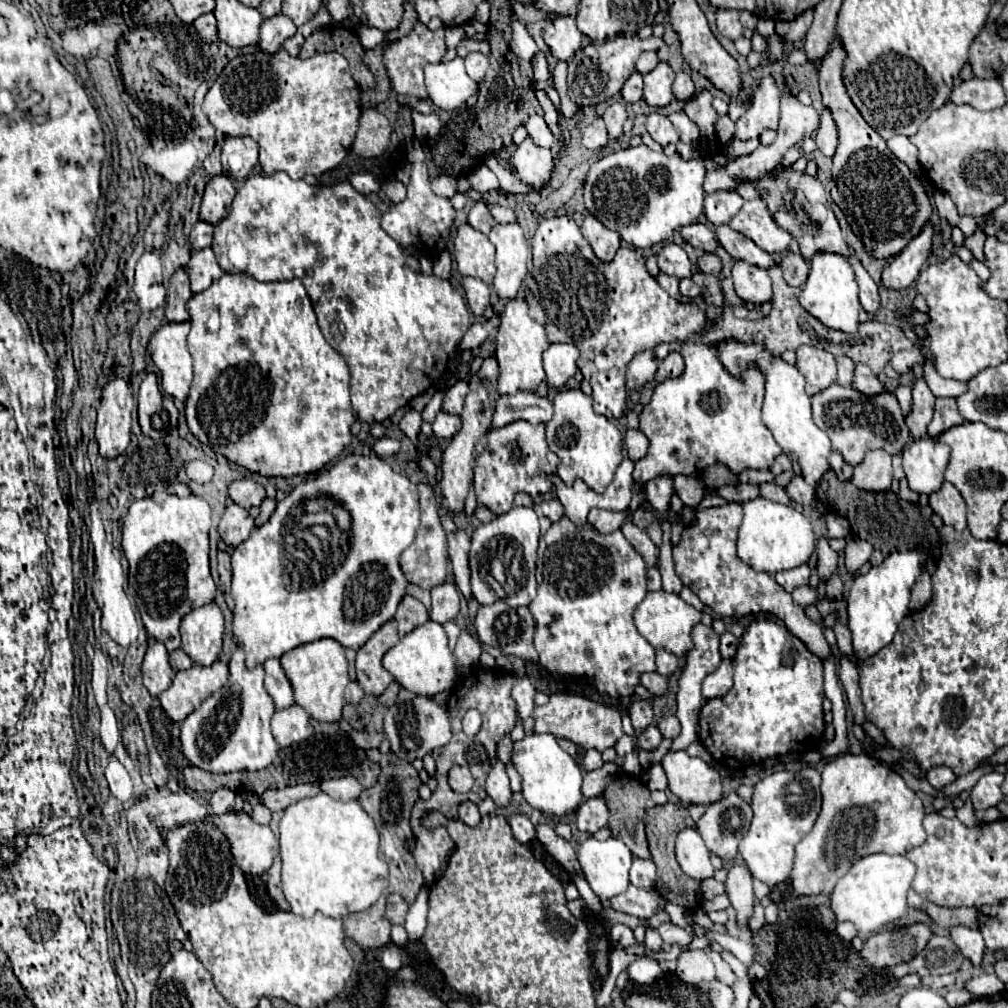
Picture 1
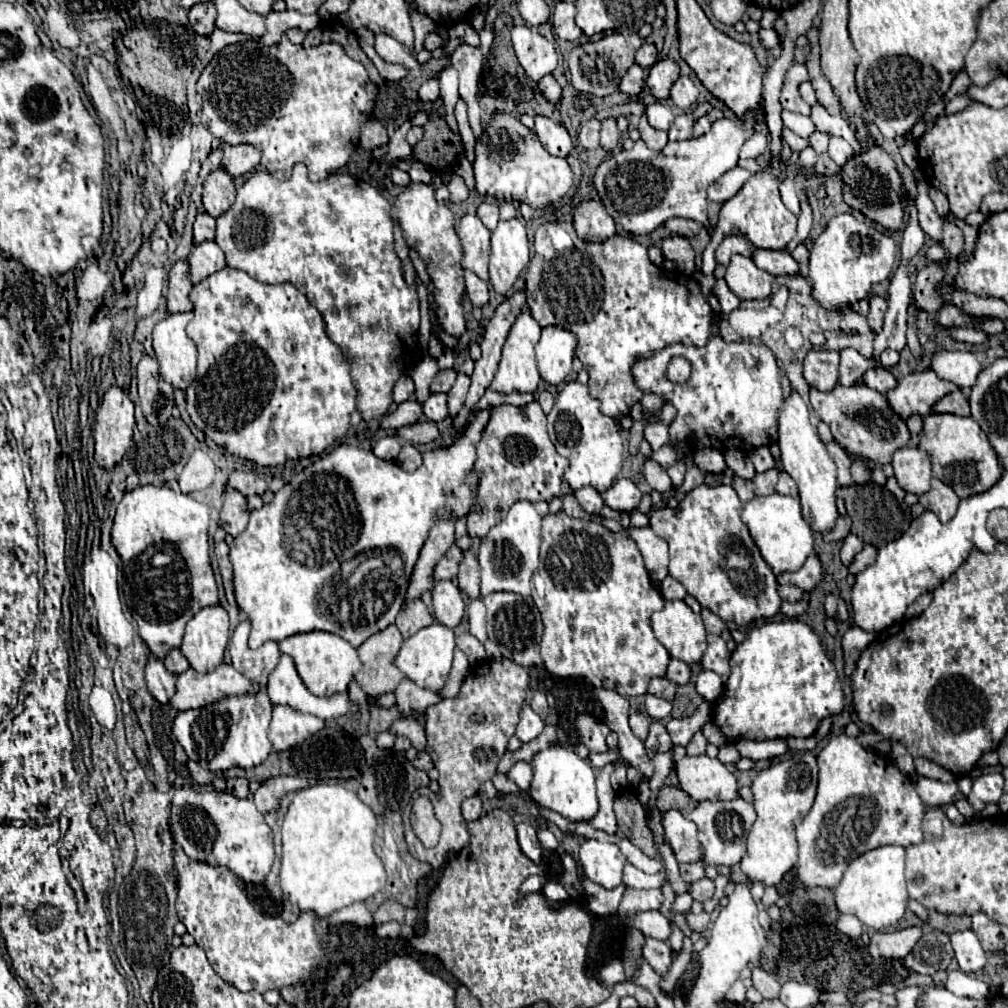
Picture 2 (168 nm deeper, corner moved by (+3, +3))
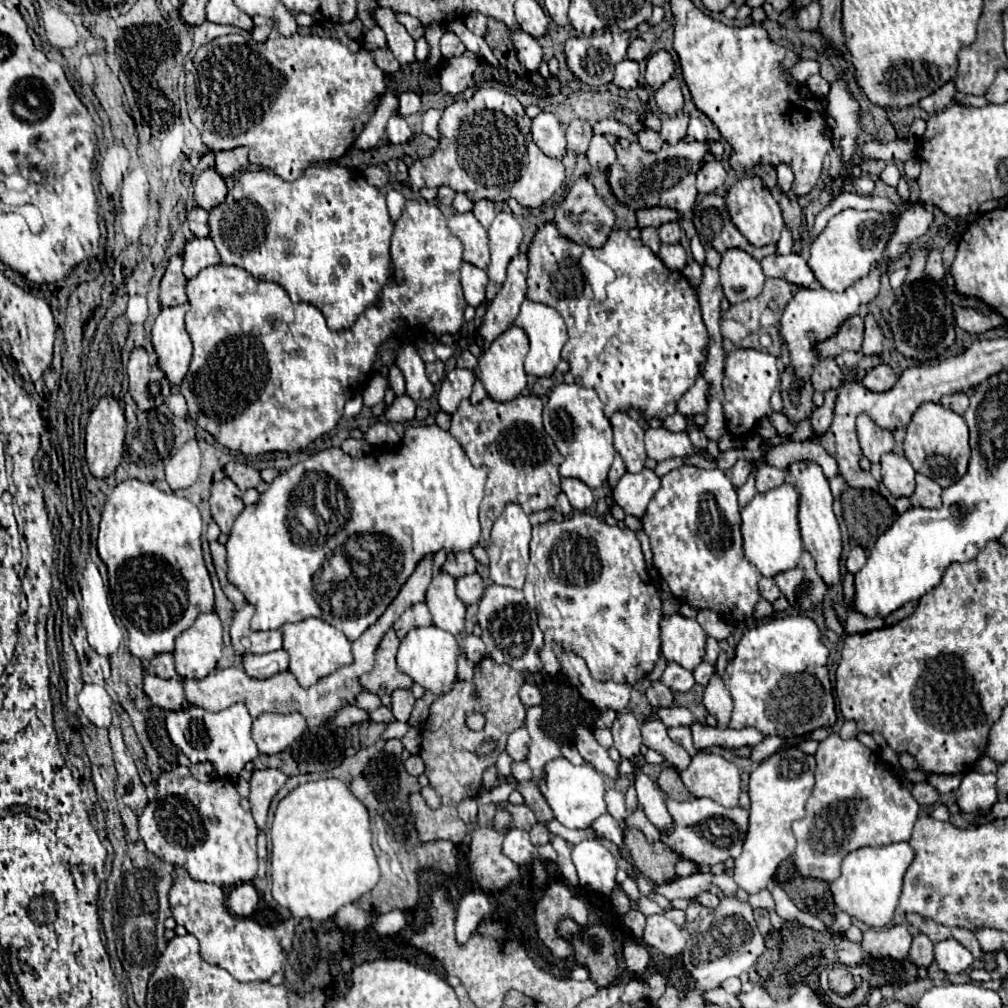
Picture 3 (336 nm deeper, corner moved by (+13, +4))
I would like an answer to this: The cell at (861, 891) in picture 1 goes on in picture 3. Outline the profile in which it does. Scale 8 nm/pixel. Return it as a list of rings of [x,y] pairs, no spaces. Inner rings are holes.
[[[892,843],[886,847],[862,847],[848,853],[842,861],[842,875],[830,883],[836,907],[850,917],[880,929],[890,923],[902,893],[902,877],[914,861],[914,849],[908,843]]]

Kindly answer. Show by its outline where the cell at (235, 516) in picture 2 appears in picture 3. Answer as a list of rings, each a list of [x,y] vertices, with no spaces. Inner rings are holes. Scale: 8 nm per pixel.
[[[224,477],[220,481],[212,483],[210,491],[210,511],[212,519],[218,523],[222,533],[230,533],[234,519],[242,513],[244,503],[242,503],[242,491],[236,487],[236,483],[230,477]]]

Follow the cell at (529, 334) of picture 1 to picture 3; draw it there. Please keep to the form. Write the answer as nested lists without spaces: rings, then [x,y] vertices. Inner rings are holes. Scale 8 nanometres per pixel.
[[[510,327],[500,337],[496,337],[494,343],[478,357],[478,367],[474,369],[474,373],[484,383],[484,389],[494,401],[508,403],[526,389],[526,371],[522,365],[526,353],[528,353],[528,337],[524,329]]]

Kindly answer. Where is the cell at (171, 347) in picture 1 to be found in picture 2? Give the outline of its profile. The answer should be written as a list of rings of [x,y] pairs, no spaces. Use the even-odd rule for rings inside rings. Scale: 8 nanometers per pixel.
[[[192,312],[182,314],[168,314],[166,320],[158,322],[154,328],[154,352],[160,364],[160,376],[174,388],[174,390],[186,390],[194,376],[196,376],[196,346],[186,336],[186,324],[194,318]]]

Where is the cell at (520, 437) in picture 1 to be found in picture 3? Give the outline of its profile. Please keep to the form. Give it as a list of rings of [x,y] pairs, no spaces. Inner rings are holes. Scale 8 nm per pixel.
[[[520,395],[512,403],[496,403],[486,397],[480,403],[470,403],[464,399],[460,407],[452,413],[450,433],[462,445],[472,465],[488,465],[490,473],[486,479],[486,493],[480,505],[480,525],[482,541],[486,549],[490,541],[490,531],[506,503],[516,503],[524,509],[526,515],[542,511],[556,503],[560,489],[558,467],[562,455],[558,453],[552,437],[542,425],[544,401],[534,395]]]

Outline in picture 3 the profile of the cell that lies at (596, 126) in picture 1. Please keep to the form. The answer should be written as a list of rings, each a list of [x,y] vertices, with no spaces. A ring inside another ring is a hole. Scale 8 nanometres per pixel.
[[[572,121],[566,129],[566,139],[568,139],[568,151],[572,153],[586,153],[588,143],[592,139],[592,127],[588,121]]]

